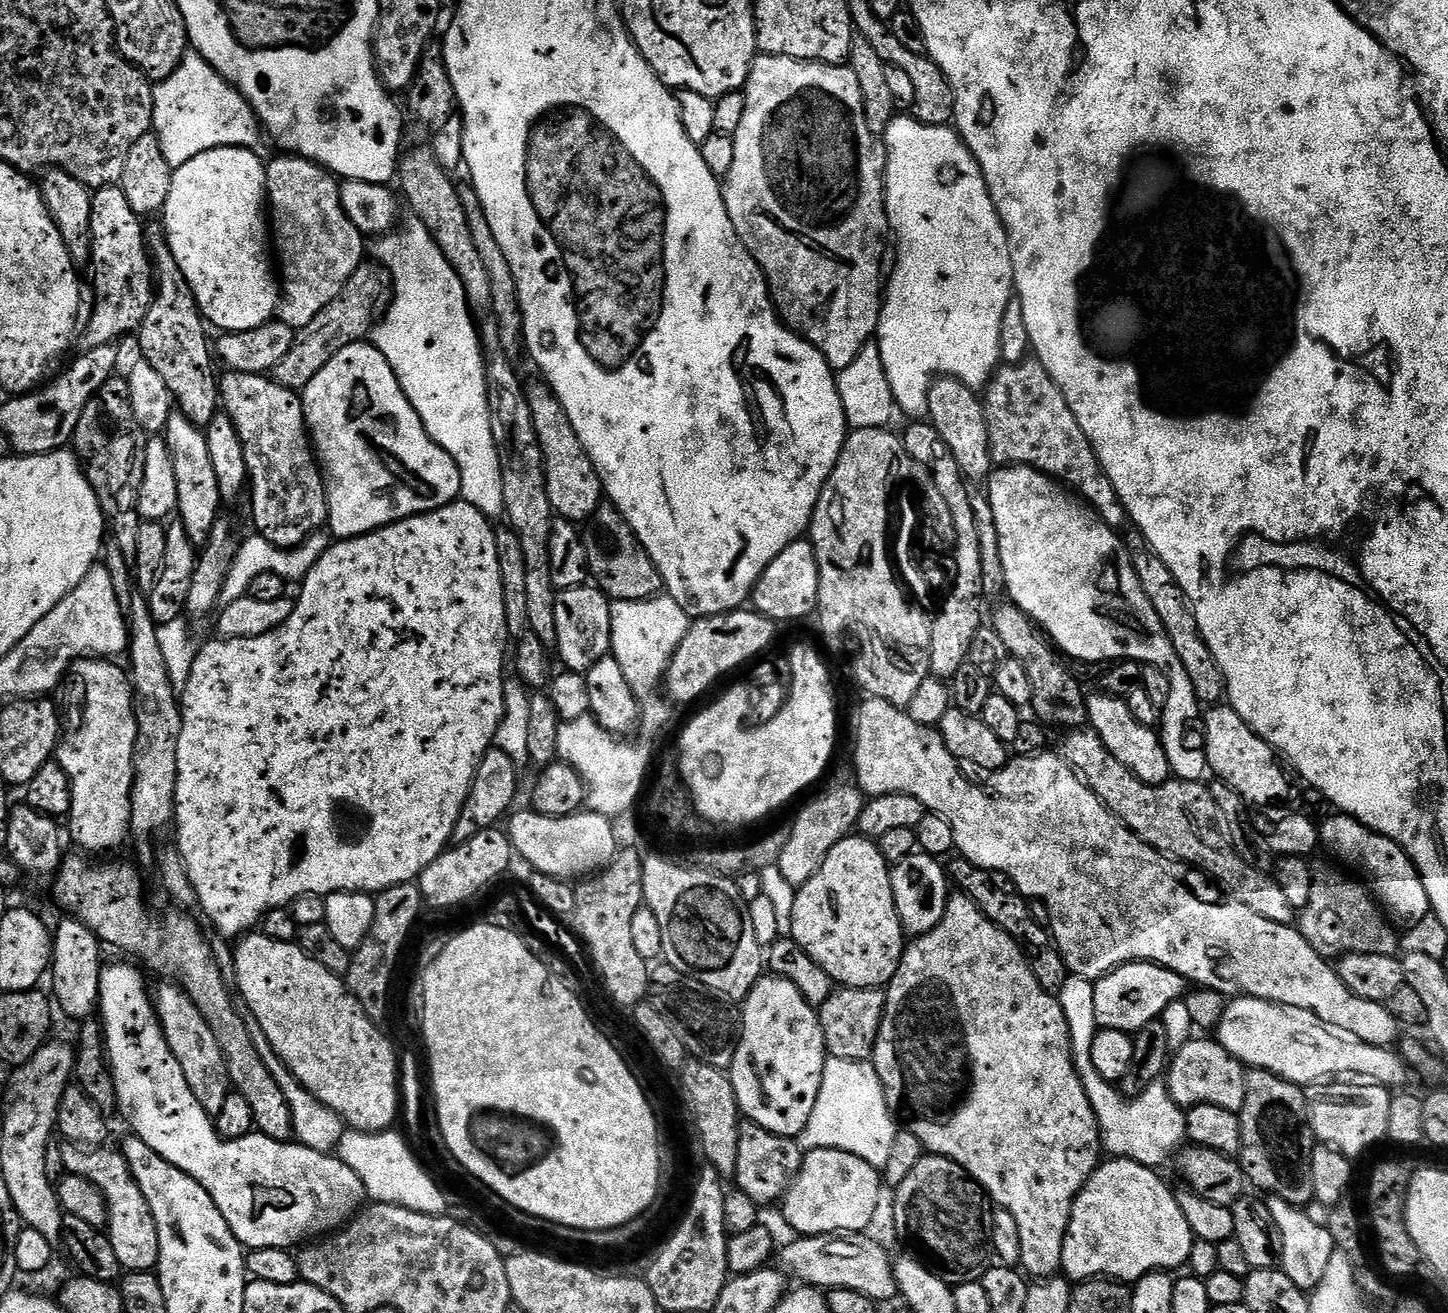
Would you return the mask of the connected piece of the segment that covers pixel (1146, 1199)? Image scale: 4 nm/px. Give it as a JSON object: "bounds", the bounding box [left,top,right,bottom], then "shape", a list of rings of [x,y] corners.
{"bounds":[1062,1158,1194,1282],"shape":[[[1119,1158],[1101,1163],[1095,1175],[1084,1185],[1072,1208],[1072,1222],[1064,1239],[1062,1272],[1069,1281],[1089,1281],[1093,1278],[1111,1278],[1119,1282],[1135,1282],[1152,1272],[1180,1268],[1192,1259],[1194,1237],[1186,1214],[1176,1201],[1176,1192],[1164,1185],[1159,1171],[1133,1160]]]}

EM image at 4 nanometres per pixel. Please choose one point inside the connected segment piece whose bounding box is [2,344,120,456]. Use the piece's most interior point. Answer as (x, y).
(46, 420)

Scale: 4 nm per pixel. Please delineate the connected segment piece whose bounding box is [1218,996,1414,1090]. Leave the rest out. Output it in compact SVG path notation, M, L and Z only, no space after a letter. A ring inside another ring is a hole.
M1242 996L1229 1003L1218 1029L1218 1043L1249 1069L1273 1072L1301 1086L1323 1084L1337 1078L1363 1078L1389 1090L1404 1090L1408 1079L1414 1076L1408 1061L1391 1047L1367 1044L1358 1034L1327 1024L1312 1012L1253 996Z

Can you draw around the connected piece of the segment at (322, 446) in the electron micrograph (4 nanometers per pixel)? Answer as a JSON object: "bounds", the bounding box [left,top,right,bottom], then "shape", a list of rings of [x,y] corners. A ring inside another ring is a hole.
{"bounds":[302,342,461,540],"shape":[[[371,342],[351,344],[338,354],[334,354],[334,358],[330,358],[330,362],[326,362],[326,366],[322,366],[322,370],[318,370],[317,376],[303,388],[302,399],[304,420],[308,424],[312,447],[315,449],[316,459],[322,469],[324,489],[328,491],[327,527],[333,537],[350,540],[353,536],[364,536],[367,532],[374,532],[377,528],[386,528],[390,524],[397,524],[398,521],[411,516],[423,516],[426,512],[438,510],[442,506],[453,503],[461,495],[460,468],[454,462],[454,458],[450,458],[450,454],[446,454],[446,450],[442,450],[442,446],[438,446],[438,442],[434,442],[434,438],[430,438],[422,418],[414,410],[410,398],[406,398],[400,380],[394,374],[390,362],[386,362],[386,358],[377,350],[375,344]]]}

